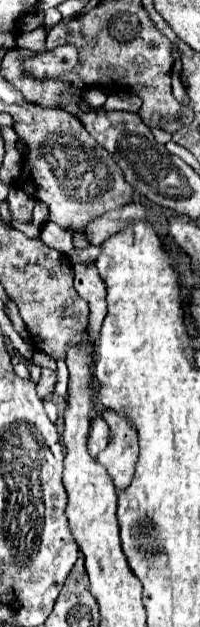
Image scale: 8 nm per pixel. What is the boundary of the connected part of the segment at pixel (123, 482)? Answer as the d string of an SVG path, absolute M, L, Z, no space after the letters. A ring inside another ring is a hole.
M104 409L102 417L110 427L110 443L96 457L96 461L112 477L116 491L122 491L130 485L134 477L134 469L138 461L138 433L134 433L132 425L126 425L124 417L118 417L110 409Z

